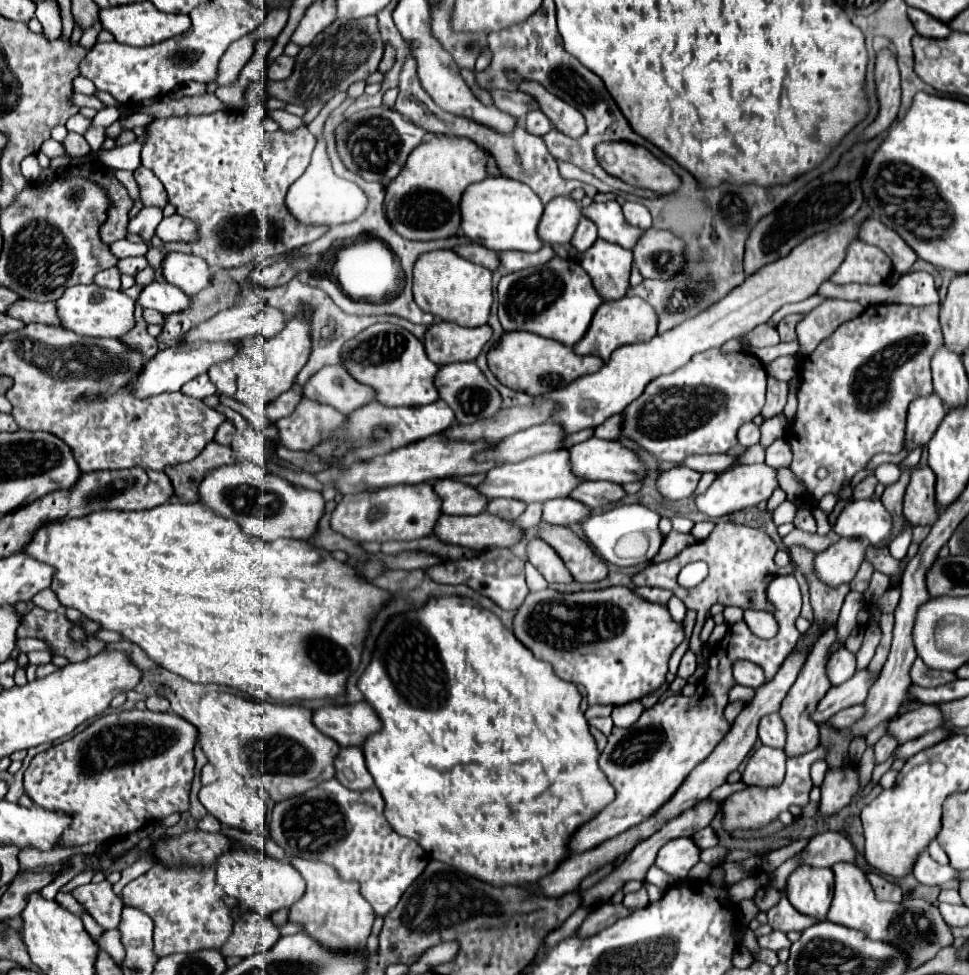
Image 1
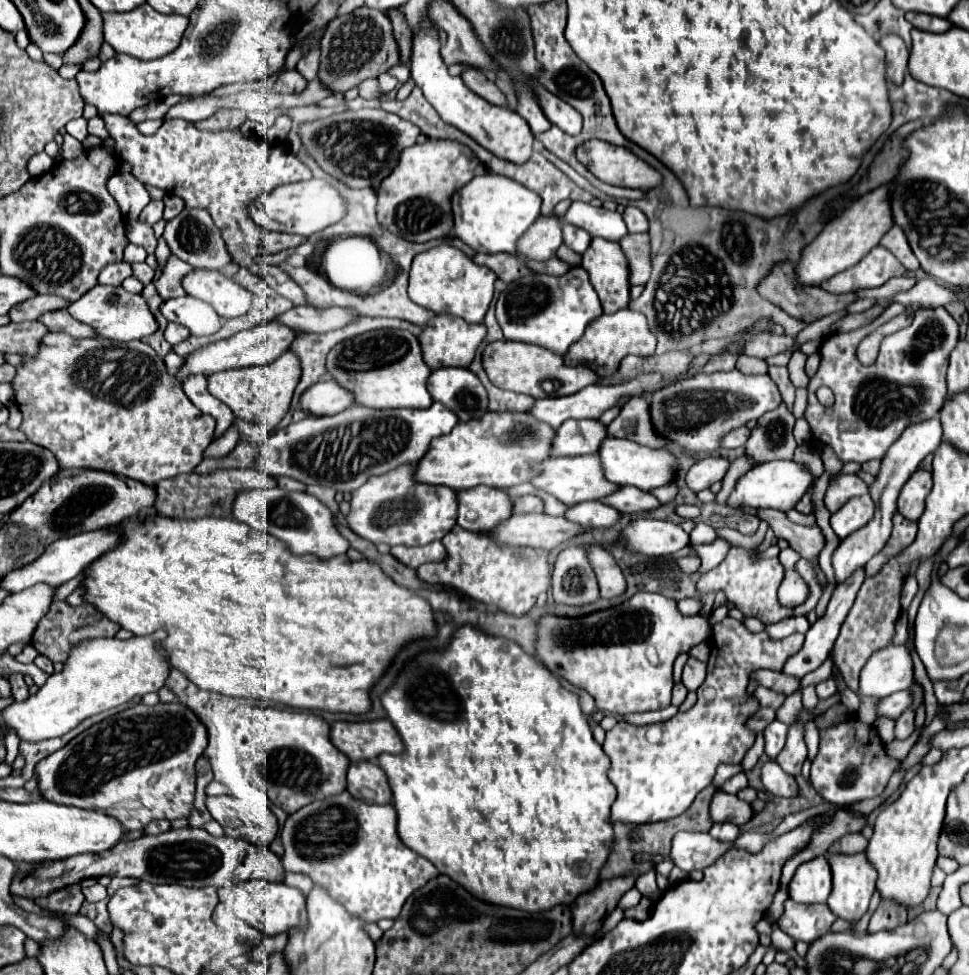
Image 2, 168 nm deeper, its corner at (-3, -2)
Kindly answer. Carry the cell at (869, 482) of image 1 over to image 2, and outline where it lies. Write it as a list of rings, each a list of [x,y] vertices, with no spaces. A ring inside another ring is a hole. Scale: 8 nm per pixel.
[[[857,474],[837,476],[825,492],[825,506],[829,512],[837,512],[847,500],[863,494],[869,494],[869,486]]]

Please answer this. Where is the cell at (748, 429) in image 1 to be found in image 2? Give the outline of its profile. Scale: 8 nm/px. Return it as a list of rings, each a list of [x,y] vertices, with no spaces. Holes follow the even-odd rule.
[[[741,426],[737,430],[731,430],[725,438],[723,438],[723,448],[739,448],[739,446],[745,446],[745,442],[749,440],[749,434],[751,430],[747,426]]]

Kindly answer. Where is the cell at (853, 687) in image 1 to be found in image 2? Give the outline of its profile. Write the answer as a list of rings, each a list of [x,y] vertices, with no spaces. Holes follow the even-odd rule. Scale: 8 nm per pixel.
[[[885,646],[869,658],[859,678],[859,698],[885,698],[913,682],[913,660],[905,646]]]

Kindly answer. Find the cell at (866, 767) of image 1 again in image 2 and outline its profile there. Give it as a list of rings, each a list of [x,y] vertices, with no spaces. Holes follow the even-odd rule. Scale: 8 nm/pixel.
[[[877,718],[875,720],[875,730],[877,730],[881,742],[893,740],[893,726],[895,726],[895,720],[889,720],[889,718]]]

